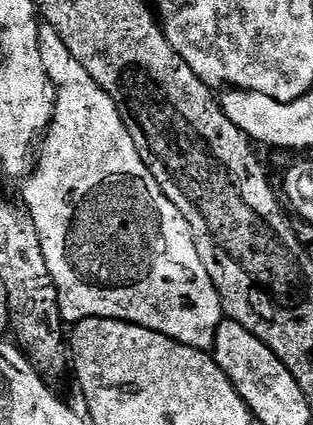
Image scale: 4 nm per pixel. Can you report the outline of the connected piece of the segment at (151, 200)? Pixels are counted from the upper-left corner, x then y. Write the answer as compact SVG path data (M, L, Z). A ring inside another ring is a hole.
M42 22L38 26L38 45L40 46L40 58L44 62L44 70L50 76L50 81L54 83L56 89L54 119L51 120L49 129L41 141L42 157L39 160L37 157L36 167L33 169L33 172L35 171L34 177L32 177L32 172L29 179L25 181L25 183L27 182L26 189L23 190L21 199L36 226L36 234L40 234L44 262L48 262L48 270L52 274L54 285L58 291L58 304L62 307L63 321L67 325L73 326L80 320L92 317L123 320L129 324L144 326L148 330L164 334L184 346L203 350L213 349L216 330L224 319L222 299L218 296L212 278L208 278L208 270L204 270L204 262L200 262L200 254L196 254L196 242L192 238L192 230L188 226L184 214L180 214L180 210L176 210L176 206L172 206L172 202L168 202L168 198L160 190L156 178L152 178L148 166L144 166L144 158L140 158L140 154L136 150L136 142L132 142L132 134L128 134L128 130L120 118L120 110L116 106L116 102L112 102L112 98L92 79L88 70L84 70L84 66L80 66L80 62L76 62L76 58L68 50L68 46L64 46L64 38L60 38L60 34L56 34L53 26Z

